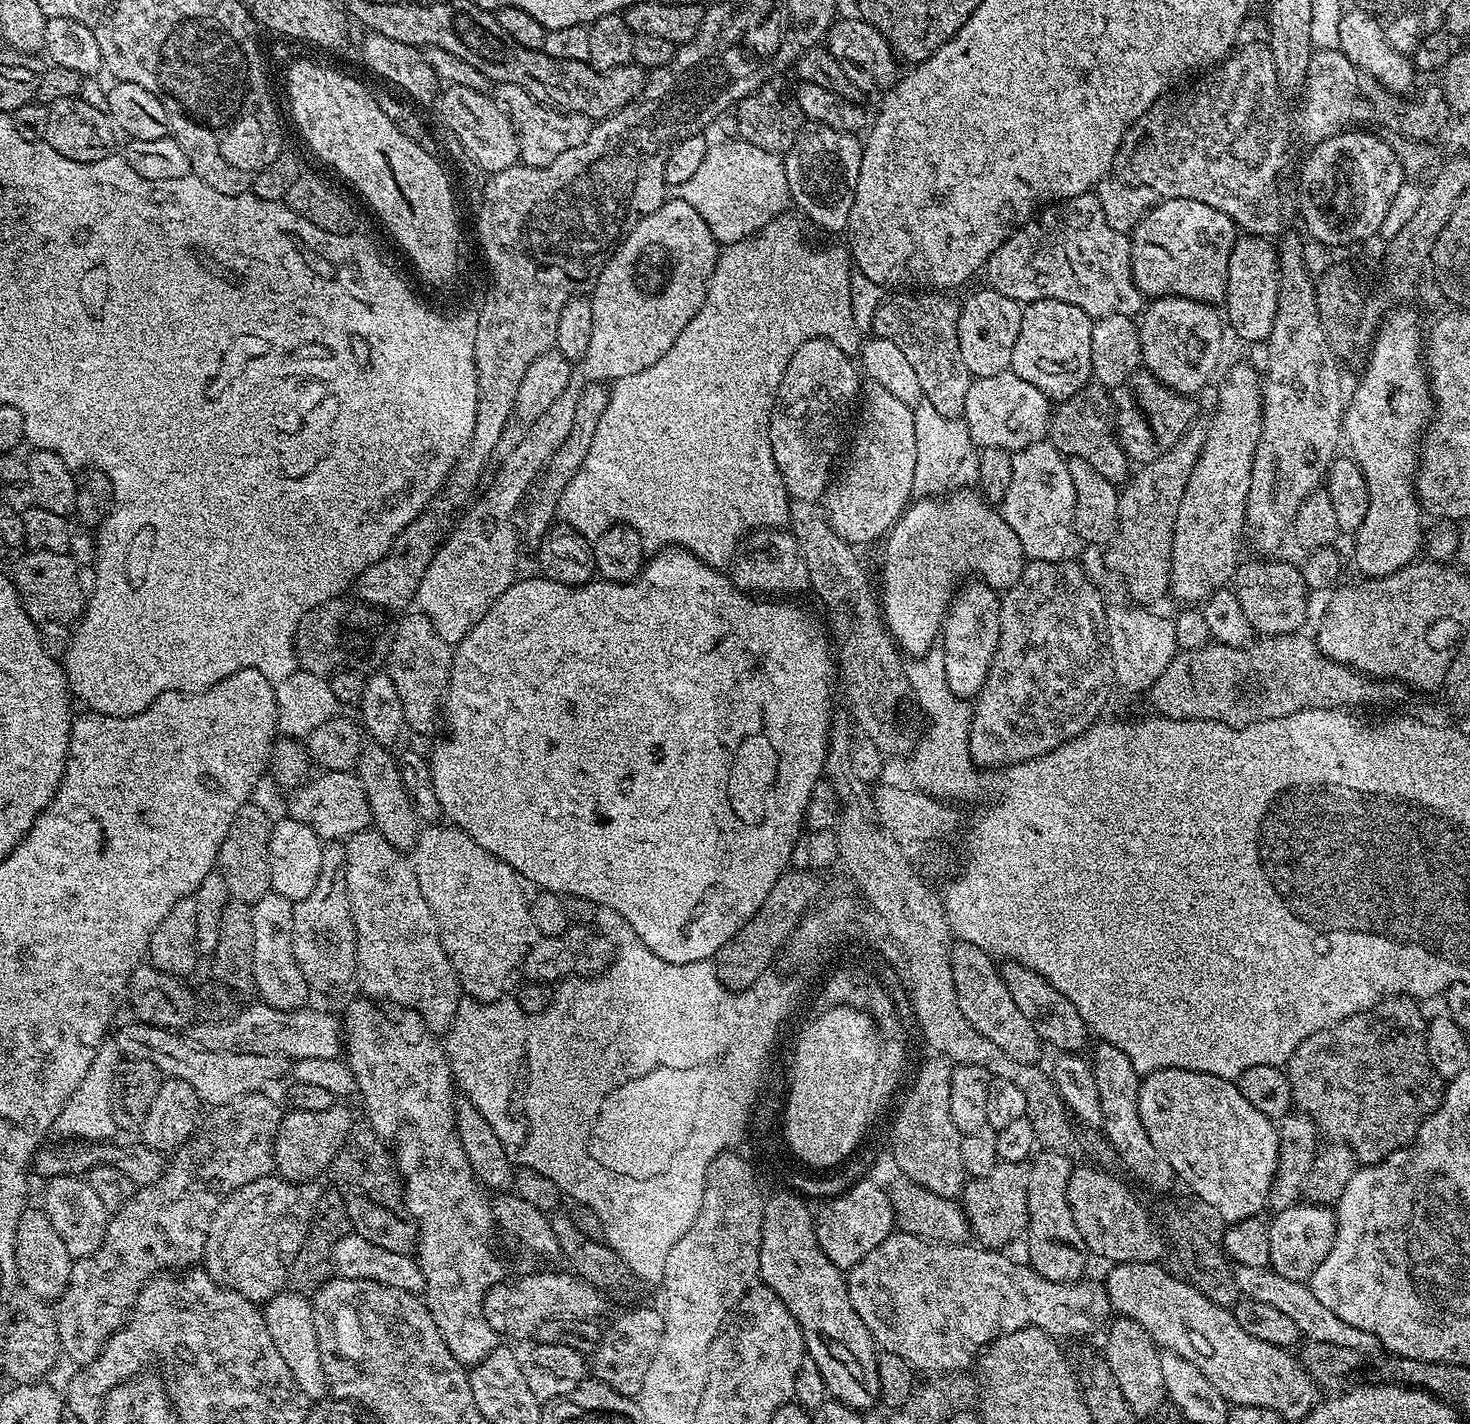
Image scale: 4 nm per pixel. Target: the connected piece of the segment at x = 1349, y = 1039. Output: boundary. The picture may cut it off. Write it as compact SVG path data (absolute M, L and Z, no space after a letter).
M1405 995L1385 998L1366 1012L1310 1034L1286 1062L1295 1111L1309 1116L1325 1137L1350 1146L1364 1166L1377 1164L1411 1144L1422 1122L1444 1098L1442 1077L1434 1070L1426 1052L1426 1016L1416 1004L1419 1003L1415 999Z

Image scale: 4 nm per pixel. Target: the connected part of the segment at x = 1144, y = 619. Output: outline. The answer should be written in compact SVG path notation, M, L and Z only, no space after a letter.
M1109 603L1104 609L1106 643L1112 653L1112 674L1117 685L1128 692L1147 693L1162 678L1162 670L1170 666L1177 654L1176 626L1144 606Z

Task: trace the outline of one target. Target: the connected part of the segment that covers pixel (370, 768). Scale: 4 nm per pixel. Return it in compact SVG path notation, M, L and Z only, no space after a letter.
M365 743L358 754L358 762L356 763L354 772L360 777L362 782L362 790L366 790L366 802L370 802L370 814L372 815L372 828L382 834L382 838L386 838L386 842L390 842L390 846L401 850L415 849L416 840L420 836L422 827L421 821L417 820L414 814L414 806L410 802L410 794L406 794L406 786L402 786L402 774L400 773L400 765L395 755L391 756L389 749L382 744Z

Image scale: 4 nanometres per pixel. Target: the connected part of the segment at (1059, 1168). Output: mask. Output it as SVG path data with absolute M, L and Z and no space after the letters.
M1040 1150L1028 1164L1030 1190L1026 1260L1039 1276L1059 1284L1079 1281L1085 1275L1084 1267L1090 1261L1088 1247L1086 1242L1082 1242L1082 1234L1078 1234L1078 1226L1074 1226L1074 1214L1070 1214L1070 1202L1066 1198L1066 1186L1070 1186L1070 1174L1074 1167L1072 1159L1071 1155L1063 1152Z

